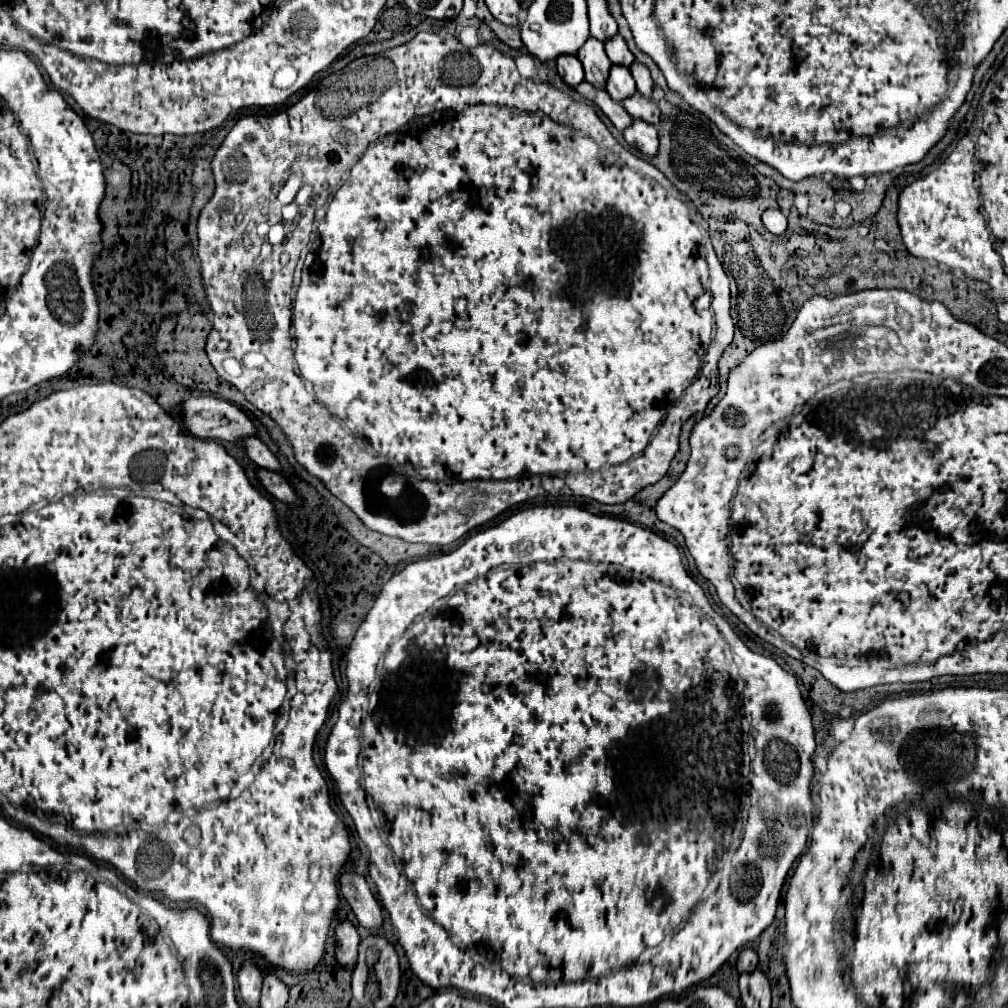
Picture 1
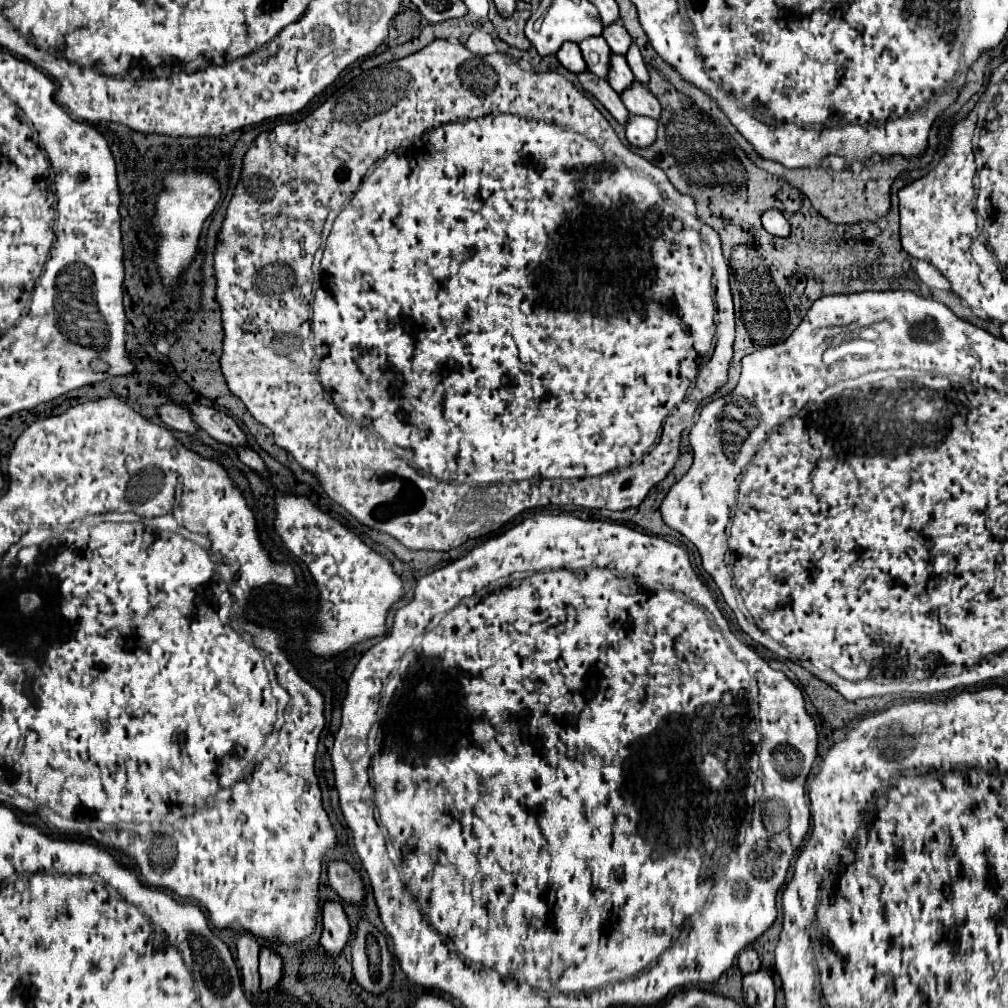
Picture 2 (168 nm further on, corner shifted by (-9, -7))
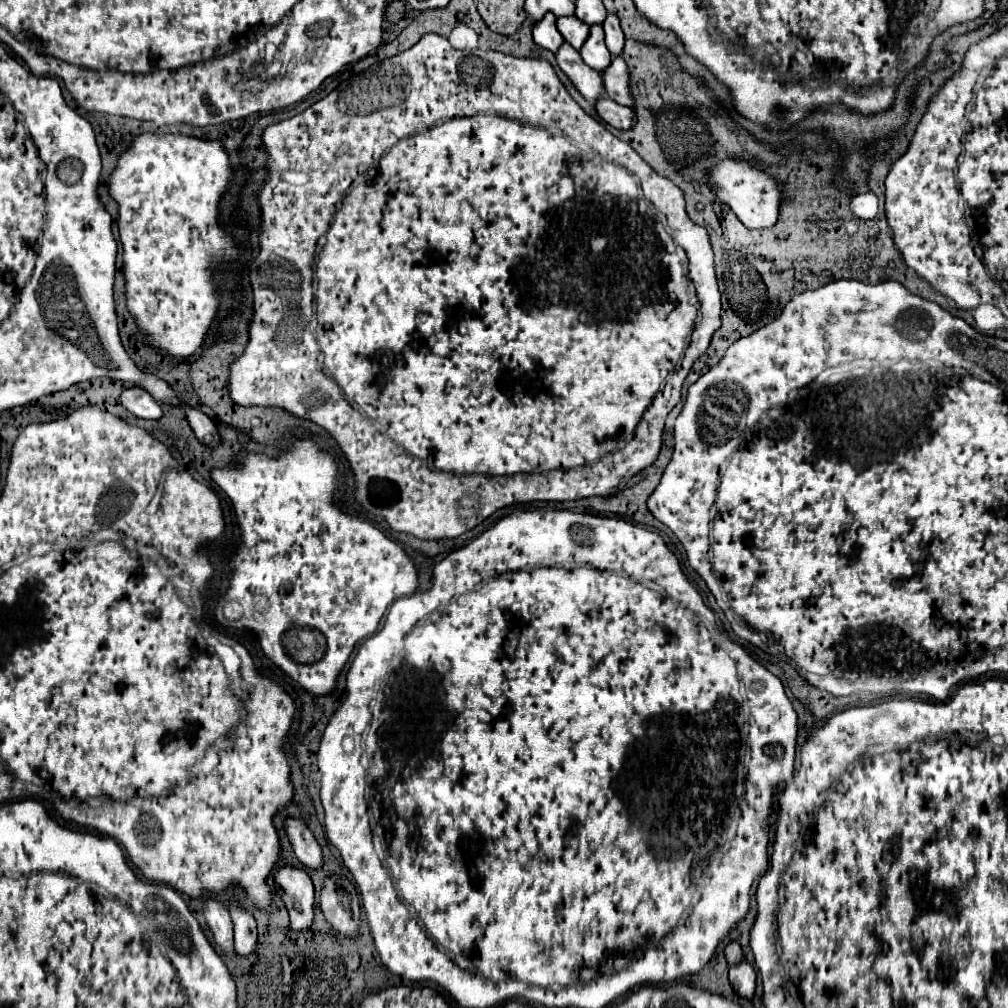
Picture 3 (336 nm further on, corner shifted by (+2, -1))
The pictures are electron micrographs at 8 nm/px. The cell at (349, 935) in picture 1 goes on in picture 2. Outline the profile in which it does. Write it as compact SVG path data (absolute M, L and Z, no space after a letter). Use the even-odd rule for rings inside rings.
M327 902L323 908L323 936L321 946L329 954L341 954L353 936L351 922L343 912L341 902Z

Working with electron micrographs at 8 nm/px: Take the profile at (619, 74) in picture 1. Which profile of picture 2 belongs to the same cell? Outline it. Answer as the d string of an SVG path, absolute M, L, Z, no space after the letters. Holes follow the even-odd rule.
M617 54L611 56L611 70L609 70L607 82L609 82L609 86L611 86L615 92L619 92L619 94L621 94L623 90L627 90L627 88L635 82L633 72L631 72L625 56L617 56Z

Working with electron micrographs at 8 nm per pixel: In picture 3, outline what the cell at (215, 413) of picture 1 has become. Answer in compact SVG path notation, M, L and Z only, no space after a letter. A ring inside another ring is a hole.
M138 386L124 388L122 394L120 394L120 404L122 404L128 412L132 412L136 418L158 420L158 418L162 416L160 404L158 404L150 394L146 394L144 388L138 388Z

